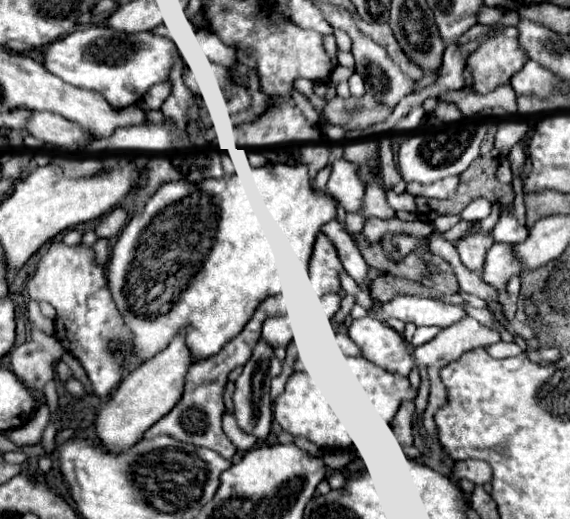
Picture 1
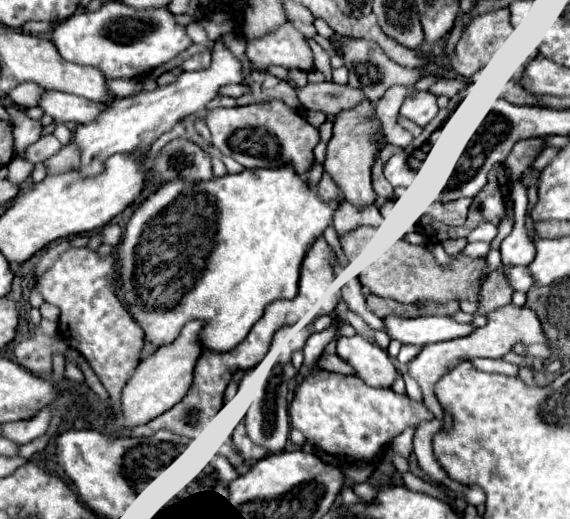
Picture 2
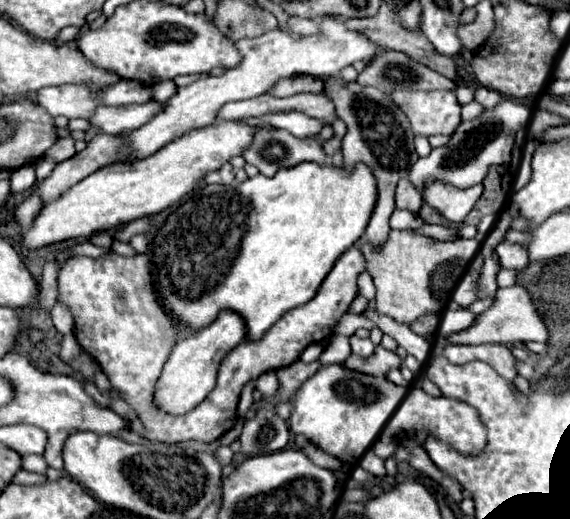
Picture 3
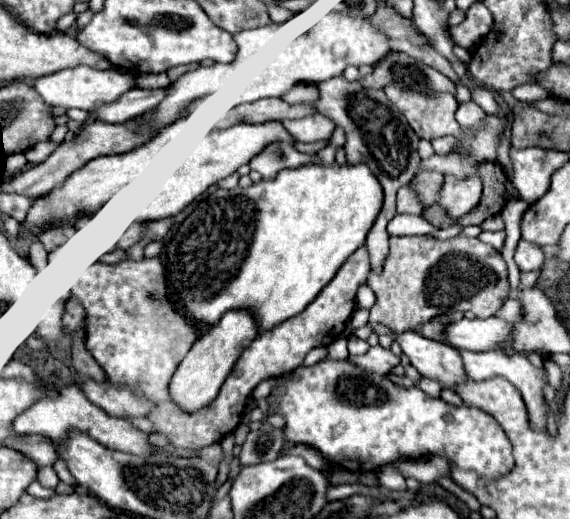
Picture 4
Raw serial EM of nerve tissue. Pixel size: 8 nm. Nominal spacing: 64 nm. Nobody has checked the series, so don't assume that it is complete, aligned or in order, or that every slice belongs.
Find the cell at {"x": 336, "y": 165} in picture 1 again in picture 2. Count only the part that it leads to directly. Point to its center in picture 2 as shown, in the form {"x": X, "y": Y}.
{"x": 327, "y": 187}

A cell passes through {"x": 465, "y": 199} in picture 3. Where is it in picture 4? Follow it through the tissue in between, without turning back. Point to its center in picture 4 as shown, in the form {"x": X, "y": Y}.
{"x": 458, "y": 197}

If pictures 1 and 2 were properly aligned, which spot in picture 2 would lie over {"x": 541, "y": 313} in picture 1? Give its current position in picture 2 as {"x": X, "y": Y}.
{"x": 540, "y": 330}

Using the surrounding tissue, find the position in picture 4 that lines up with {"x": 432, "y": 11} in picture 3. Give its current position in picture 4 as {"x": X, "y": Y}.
{"x": 427, "y": 10}

